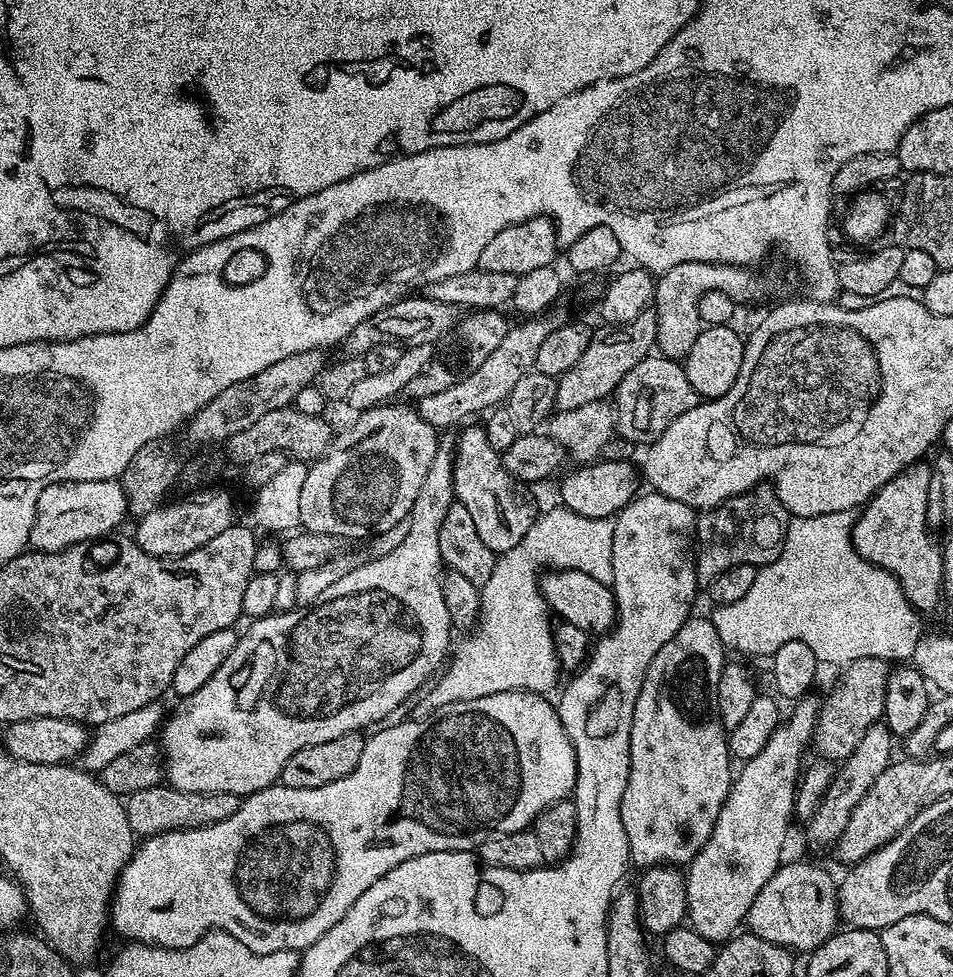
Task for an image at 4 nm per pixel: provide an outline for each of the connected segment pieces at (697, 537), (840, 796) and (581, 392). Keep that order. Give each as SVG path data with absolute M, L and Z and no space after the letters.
M738 495L717 508L701 511L694 520L694 567L697 581L707 582L741 566L763 566L780 551L782 520L776 516L756 516L756 504Z
M877 722L869 726L869 728L860 735L860 741L856 743L856 748L843 761L844 773L835 777L834 783L829 787L828 793L824 795L824 800L814 813L814 818L807 821L808 824L808 840L816 848L824 848L835 845L837 840L846 830L847 822L849 822L852 811L858 802L862 799L871 788L871 784L889 764L894 760L892 755L892 743L894 737L888 730L887 724Z
M641 311L631 322L619 326L608 326L605 332L600 332L589 339L586 350L574 367L566 370L559 377L556 385L556 402L559 410L574 410L578 406L586 406L595 400L603 401L615 393L616 387L657 347L656 343L656 313Z

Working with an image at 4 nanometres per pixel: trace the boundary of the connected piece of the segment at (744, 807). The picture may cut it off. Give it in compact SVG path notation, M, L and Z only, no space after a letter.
M805 698L803 700L795 701L792 713L787 713L786 719L781 723L780 727L774 730L774 734L770 738L770 742L766 742L766 746L762 750L762 754L758 754L754 758L750 758L741 768L744 768L735 773L732 781L732 789L728 792L727 798L724 800L722 810L718 814L718 818L712 824L712 831L708 833L708 840L700 848L700 853L686 865L686 875L684 876L684 894L688 903L688 910L686 915L687 923L694 929L699 936L709 942L724 942L729 939L737 931L736 928L745 923L750 906L754 902L754 898L758 894L758 890L762 890L762 886L766 886L766 882L776 873L776 869L780 867L782 863L782 857L780 857L780 847L784 844L784 839L788 836L788 823L794 820L794 809L796 807L796 789L798 787L798 781L802 775L802 765L804 760L804 748L809 747L812 735L816 729L816 720L820 717L821 701L819 699L812 700L813 698Z

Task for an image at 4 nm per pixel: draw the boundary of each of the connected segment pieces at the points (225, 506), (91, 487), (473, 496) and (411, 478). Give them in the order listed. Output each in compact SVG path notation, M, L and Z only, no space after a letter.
M209 486L193 491L191 494L184 494L181 500L176 500L173 504L161 503L158 508L139 517L135 521L136 545L146 550L146 554L181 556L190 554L190 550L198 550L198 546L206 546L210 538L218 538L222 530L237 523L238 516L236 516L236 504L232 501L231 494L224 488L216 487Z
M119 479L63 480L38 494L29 545L37 552L61 552L78 542L103 538L129 515L126 494Z
M484 427L467 428L454 443L452 473L456 500L466 506L482 542L490 546L492 553L503 554L514 547L536 521L538 507L528 497L524 489L527 487L504 468L497 445L490 442Z
M387 402L379 404L374 408L367 408L364 412L359 413L355 417L349 428L344 428L335 433L332 443L323 456L318 460L311 461L308 473L306 474L306 482L302 482L302 494L298 497L298 514L300 515L299 523L303 525L309 532L317 532L318 534L339 536L344 542L349 540L360 540L363 536L372 536L375 532L388 532L395 524L403 525L409 519L414 504L414 498L418 496L418 486L422 484L422 478L426 476L426 470L429 469L430 462L434 460L434 454L438 447L437 429L430 427L427 422L416 413L415 407L404 404L396 404L400 402Z

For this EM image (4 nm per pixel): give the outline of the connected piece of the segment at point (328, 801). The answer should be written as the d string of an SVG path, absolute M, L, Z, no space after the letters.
M517 690L517 691L514 691L514 692L495 692L495 693L494 693L494 694L486 694L486 695L485 695L485 696L482 696L482 697L480 697L480 698L470 698L470 699L469 699L469 700L459 700L459 701L458 701L458 702L450 702L450 703L449 703L449 704L443 704L443 706L441 706L441 707L440 707L440 708L437 708L437 709L435 709L435 711L433 711L433 712L432 712L432 713L431 713L431 716L432 716L432 720L404 720L404 721L402 721L402 722L401 722L401 724L392 724L392 725L390 725L390 726L389 726L389 728L384 728L384 727L381 727L381 728L380 728L380 729L379 729L379 730L376 730L376 731L380 731L380 730L381 730L381 732L376 732L376 733L374 733L374 734L373 734L373 736L372 736L372 737L371 737L371 736L370 736L370 735L369 735L369 736L368 736L368 737L367 737L367 739L365 739L365 741L364 741L364 749L363 749L363 750L362 750L362 756L361 756L361 757L360 757L360 758L358 758L358 764L357 764L357 765L356 765L356 766L354 766L354 770L353 770L353 771L352 771L352 772L351 772L351 773L350 773L350 774L346 774L346 778L338 778L338 782L330 782L330 786L318 786L318 787L317 787L317 788L315 788L315 789L314 789L314 790L294 790L294 789L293 789L293 788L285 788L285 787L283 787L283 786L273 786L273 787L271 787L271 788L264 788L264 789L262 789L262 791L260 791L260 792L254 792L254 793L252 793L252 795L251 795L251 796L245 796L245 797L243 797L243 800L242 800L242 802L241 802L241 803L240 803L240 805L239 805L239 806L238 806L238 810L237 810L237 811L236 811L236 812L235 812L235 813L234 813L234 814L230 814L230 818L222 818L222 822L214 822L214 823L213 823L213 824L211 824L211 825L210 825L210 826L206 826L206 827L205 827L205 828L187 828L187 829L186 829L186 830L178 830L178 831L177 831L177 832L163 832L163 833L162 833L162 834L158 834L158 835L157 835L157 836L149 836L149 837L147 837L147 839L145 839L145 840L144 840L144 841L143 841L143 843L141 843L141 844L140 844L140 845L139 845L139 847L137 847L137 849L136 849L136 851L135 851L135 852L133 852L133 853L132 853L132 855L131 855L131 856L129 856L129 857L128 857L128 866L127 866L127 869L126 869L126 870L125 870L125 871L123 871L123 872L121 872L121 874L120 874L120 876L119 876L119 878L118 878L118 879L116 879L116 890L115 890L115 892L113 892L113 893L112 893L112 903L111 903L111 905L110 905L110 928L111 928L111 931L113 931L113 930L114 930L114 931L116 931L116 932L117 932L117 934L118 934L118 935L120 935L120 936L125 936L125 937L124 937L124 938L123 938L123 939L124 939L124 940L125 940L125 941L128 941L128 942L135 942L135 943L137 943L137 944L150 944L150 945L156 945L156 946L158 946L158 947L162 947L162 948L184 948L184 947L190 947L190 946L192 946L192 945L193 945L193 944L194 944L194 943L196 943L196 942L198 942L198 941L199 941L199 940L200 940L200 939L201 939L201 938L203 938L203 936L204 936L204 934L205 934L205 933L208 933L208 932L211 932L211 931L213 931L213 930L215 930L215 929L220 929L220 930L221 930L221 931L223 931L223 932L225 932L225 933L226 933L226 934L230 934L230 935L233 935L233 936L234 936L234 938L236 938L236 939L238 939L238 940L239 940L239 941L240 941L240 942L242 942L242 944L243 944L243 945L245 945L245 946L248 946L248 947L249 947L249 948L250 948L250 950L252 950L252 951L253 951L253 952L257 952L257 953L258 953L258 954L270 954L270 953L271 953L271 952L274 952L274 951L290 951L290 950L303 950L303 949L306 949L306 948L309 948L309 946L310 946L310 945L312 945L312 944L313 944L313 943L314 943L314 942L318 942L318 938L322 938L322 934L326 934L326 930L330 930L330 926L334 926L334 925L335 925L335 924L337 924L337 922L338 922L338 921L339 921L339 920L340 920L340 919L342 919L342 918L343 918L343 916L344 916L344 915L346 915L346 914L347 914L347 912L348 912L348 911L349 911L349 910L350 910L350 906L354 906L354 902L358 902L358 898L359 898L359 897L360 897L360 896L361 896L361 895L362 895L362 893L363 893L363 892L365 892L365 890L367 890L367 888L368 888L368 887L370 887L370 886L371 886L371 884L373 884L373 883L374 883L374 882L378 882L378 878L382 878L382 877L383 877L383 876L384 876L384 875L386 875L386 874L387 874L387 873L388 873L388 871L389 871L389 870L391 870L391 868L393 868L393 867L394 867L394 866L398 866L398 865L399 865L399 864L401 864L401 863L402 863L402 862L406 862L406 861L407 861L407 860L408 860L408 857L410 857L410 856L421 856L421 855L422 855L422 854L426 854L426 853L427 853L427 852L430 852L430 851L433 851L433 852L472 852L472 851L473 851L473 849L475 849L475 846L476 846L476 844L477 844L477 842L478 842L478 841L479 841L479 840L480 840L480 839L482 839L482 838L483 838L483 836L484 836L484 835L485 835L485 834L487 834L487 832L513 832L513 831L514 831L514 830L522 830L522 829L523 829L523 828L528 828L528 827L529 827L529 825L531 825L531 824L532 824L532 823L533 823L533 821L534 821L534 819L535 819L535 818L536 818L536 816L537 816L537 815L539 815L539 813L540 813L540 812L541 812L541 811L543 811L543 809L544 809L544 808L548 808L548 807L549 807L549 806L551 806L551 804L552 804L552 803L554 803L554 802L556 802L556 801L557 801L557 800L563 800L563 799L565 799L565 797L567 797L567 796L568 796L568 795L569 795L569 793L571 793L571 792L572 792L572 791L573 791L573 788L574 788L574 785L575 785L575 783L576 783L576 755L575 755L575 754L574 754L574 750L573 750L573 749L572 749L572 744L571 744L571 743L570 743L570 742L569 742L569 741L568 741L568 736L567 736L567 734L565 734L565 732L564 732L564 727L563 727L563 726L562 726L562 722L561 722L561 721L560 721L560 714L559 714L559 711L558 711L558 708L557 708L557 705L556 705L556 704L555 704L555 703L553 703L553 701L552 701L552 704L551 704L551 702L550 702L550 701L548 701L548 700L544 700L544 699L548 699L548 698L545 698L545 697L544 697L544 696L543 696L543 695L541 695L541 693L539 693L539 692L533 692L533 691L531 691L531 690Z

